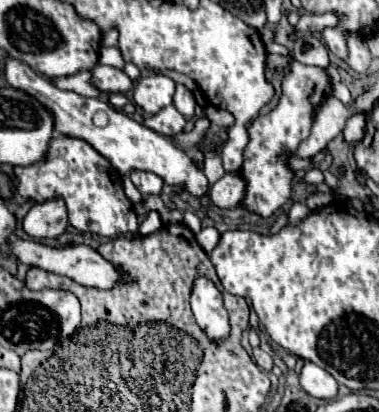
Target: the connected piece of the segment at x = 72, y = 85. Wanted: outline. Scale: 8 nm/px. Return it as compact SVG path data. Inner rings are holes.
M77 72L73 76L63 76L63 78L49 78L57 88L61 90L71 90L81 96L99 96L99 90L89 84L91 74L89 72Z

